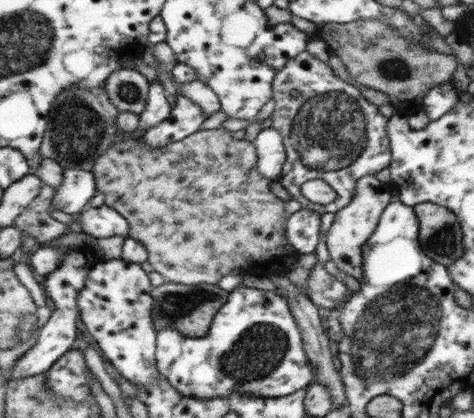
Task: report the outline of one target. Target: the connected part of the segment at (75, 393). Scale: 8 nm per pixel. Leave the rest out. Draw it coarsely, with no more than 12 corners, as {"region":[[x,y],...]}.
{"region":[[69,350],[47,371],[44,388],[81,402],[97,376]]}

